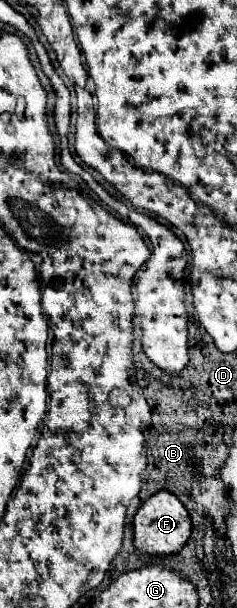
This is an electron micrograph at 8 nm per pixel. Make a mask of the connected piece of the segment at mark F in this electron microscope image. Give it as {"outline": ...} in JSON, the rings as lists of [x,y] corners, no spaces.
{"outline":[[[159,491],[149,497],[133,519],[133,545],[137,551],[147,555],[175,555],[187,543],[191,535],[189,513],[183,503],[169,491]]]}

